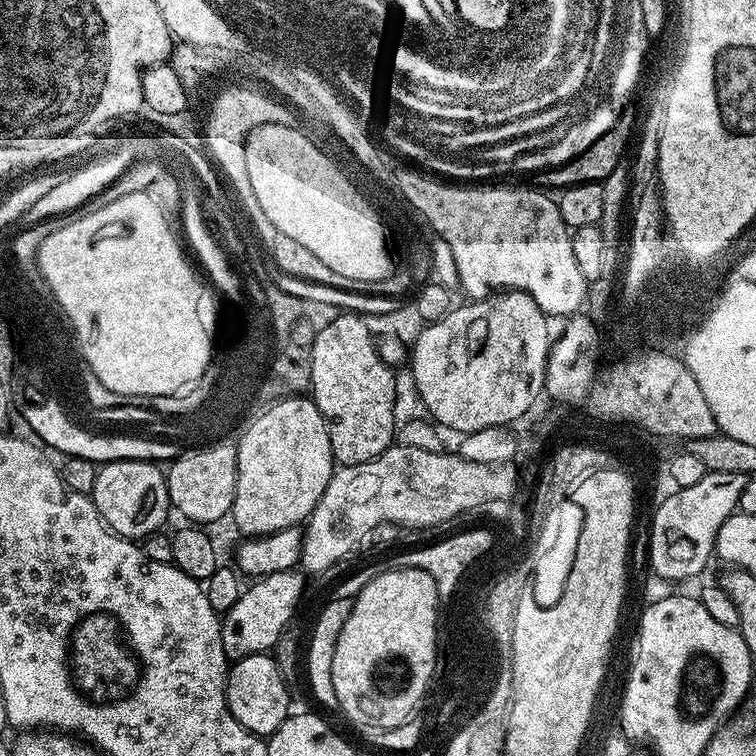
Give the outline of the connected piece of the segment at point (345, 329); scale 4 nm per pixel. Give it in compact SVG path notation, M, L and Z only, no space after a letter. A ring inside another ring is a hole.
M336 314L323 328L317 327L311 344L311 399L328 421L332 459L340 466L358 466L373 460L392 446L396 438L393 369L380 361L377 345L368 329L369 321L359 314Z

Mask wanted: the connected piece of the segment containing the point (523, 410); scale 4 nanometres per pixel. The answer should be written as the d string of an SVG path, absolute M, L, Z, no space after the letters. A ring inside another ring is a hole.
M497 290L483 300L464 302L461 308L453 307L441 317L435 325L433 334L431 327L421 327L416 341L410 344L410 364L412 360L412 380L416 383L416 392L424 403L427 415L433 421L448 420L448 428L452 432L467 434L486 430L487 428L504 428L511 420L519 416L527 417L529 408L537 403L544 387L544 370L550 351L550 335L548 336L549 317L525 292ZM432 348L444 355L444 365L440 372L432 372Z

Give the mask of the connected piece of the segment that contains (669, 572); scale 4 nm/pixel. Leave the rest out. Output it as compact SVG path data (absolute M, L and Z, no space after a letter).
M705 471L694 486L679 488L676 494L655 505L652 533L648 536L648 564L651 575L679 582L705 571L708 559L713 559L716 534L722 522L740 507L740 495L745 482L742 474L718 474Z

